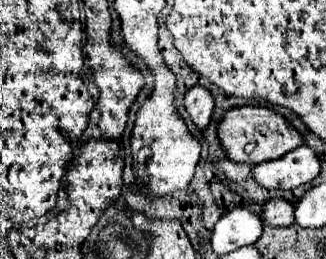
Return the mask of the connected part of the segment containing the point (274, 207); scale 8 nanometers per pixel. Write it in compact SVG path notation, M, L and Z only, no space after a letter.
M274 197L274 199L268 199L264 203L264 211L262 211L262 221L266 225L272 225L272 227L286 227L286 225L292 225L294 223L294 213L292 213L292 203L288 203L286 199L280 199L280 197Z

